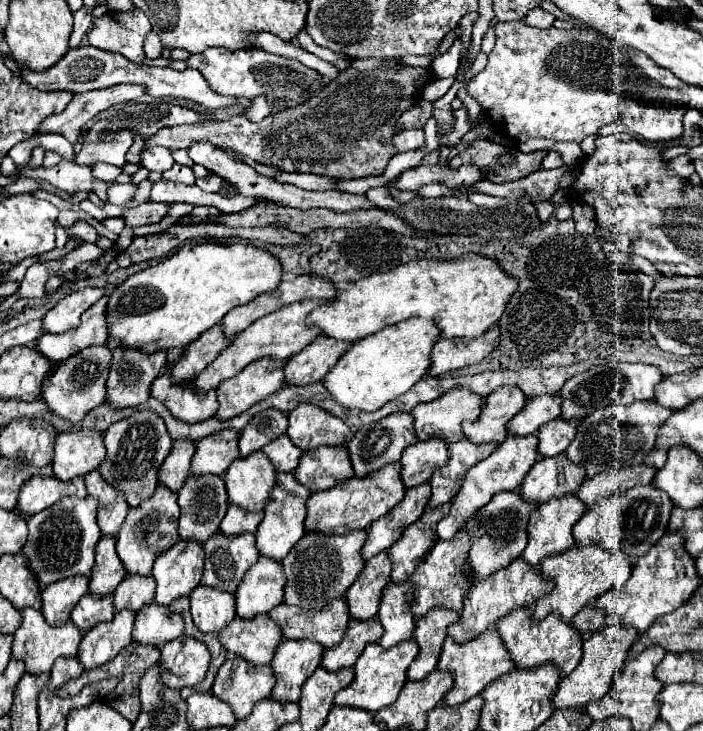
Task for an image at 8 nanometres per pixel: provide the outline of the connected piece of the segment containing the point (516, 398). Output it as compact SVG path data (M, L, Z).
M499 387L493 391L487 399L485 405L481 407L481 415L477 421L463 421L463 433L471 443L489 443L497 441L503 443L507 433L505 433L505 423L517 415L525 407L525 395L517 387Z

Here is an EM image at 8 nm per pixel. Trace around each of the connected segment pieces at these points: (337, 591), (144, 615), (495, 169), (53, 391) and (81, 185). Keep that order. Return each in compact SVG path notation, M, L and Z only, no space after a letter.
M351 531L347 535L323 535L307 533L281 561L287 577L285 603L297 605L303 611L317 611L329 601L339 599L347 593L353 581L359 577L365 561L361 559L361 547L367 539L367 531Z
M157 603L143 607L135 617L135 629L133 629L135 643L159 649L165 643L177 639L181 633L183 633L181 615L171 613L167 607L157 607Z
M475 141L461 155L449 161L449 167L457 169L461 165L475 165L485 179L493 183L517 181L539 169L545 151L523 153L515 147L505 147L493 141Z
M107 345L87 347L77 355L57 363L51 373L45 377L41 387L41 399L47 403L49 411L71 423L79 423L91 409L99 407L105 401L105 379L111 367L111 349Z
M61 161L55 167L49 169L29 169L23 167L21 173L29 179L47 179L49 183L53 183L55 187L67 191L67 193L75 193L75 191L87 191L93 193L93 173L87 165L77 165L71 161Z

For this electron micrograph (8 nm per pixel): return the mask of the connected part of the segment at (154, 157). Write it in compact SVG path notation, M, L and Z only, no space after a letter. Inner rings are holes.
M153 147L153 149L149 149L149 151L145 151L145 153L141 155L141 165L143 165L145 169L149 169L149 171L159 171L159 173L163 173L163 171L171 169L173 163L175 163L175 161L173 161L173 157L171 157L171 151L165 149L165 147Z

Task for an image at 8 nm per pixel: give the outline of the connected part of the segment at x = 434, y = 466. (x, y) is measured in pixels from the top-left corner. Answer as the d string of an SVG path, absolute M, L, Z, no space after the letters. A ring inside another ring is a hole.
M431 437L429 441L417 441L409 445L401 455L401 479L405 487L417 487L427 483L439 467L449 461L447 443L439 437Z

